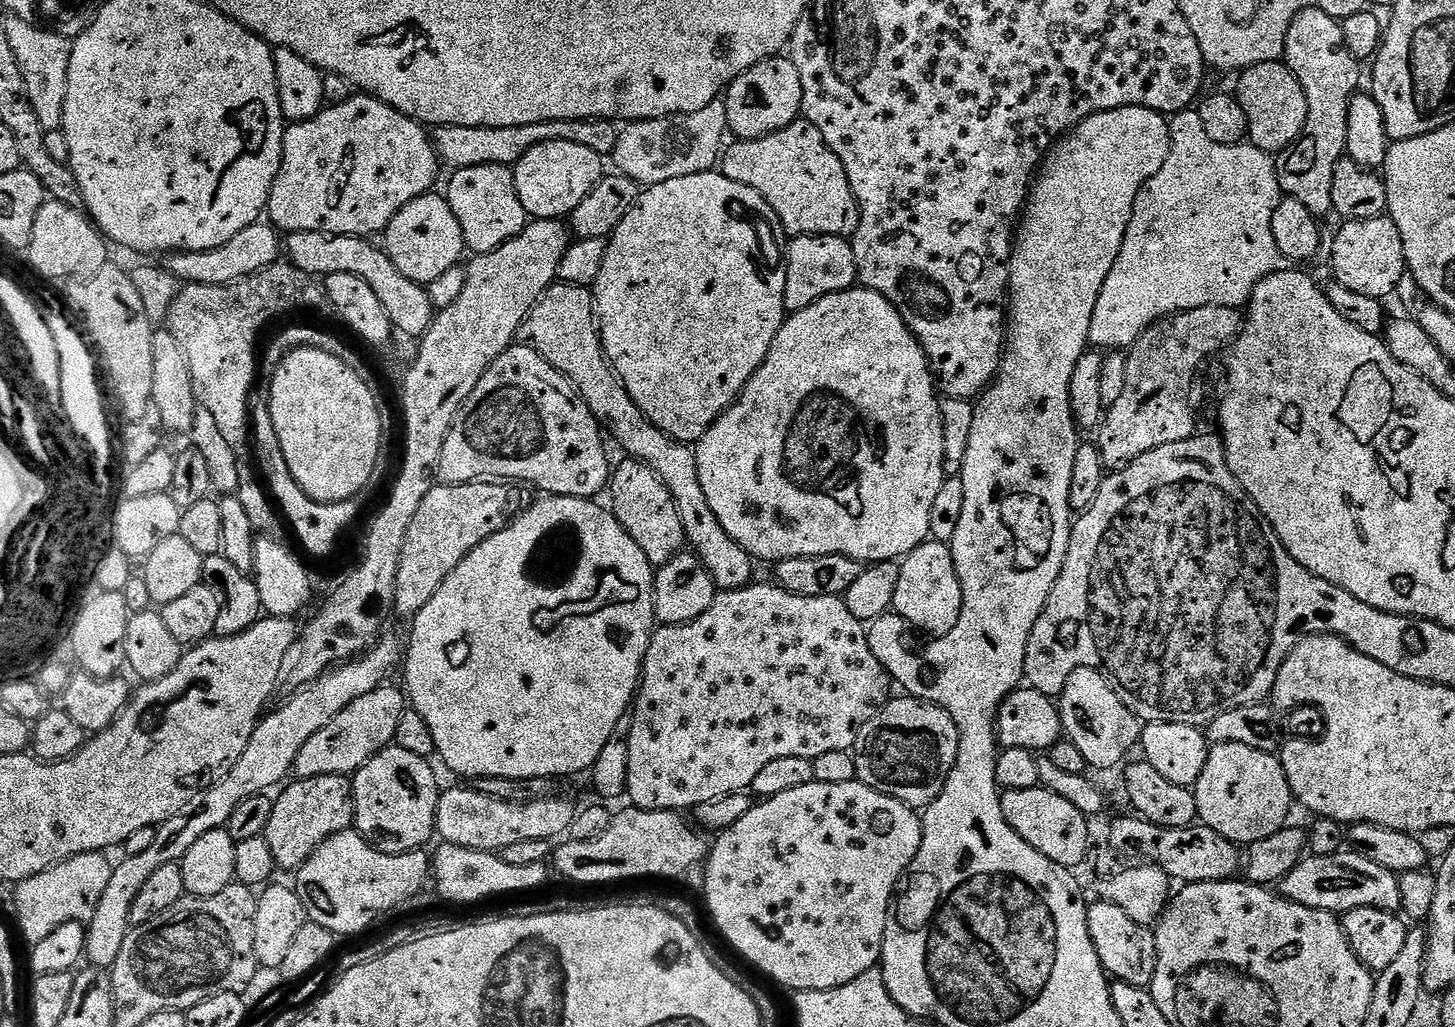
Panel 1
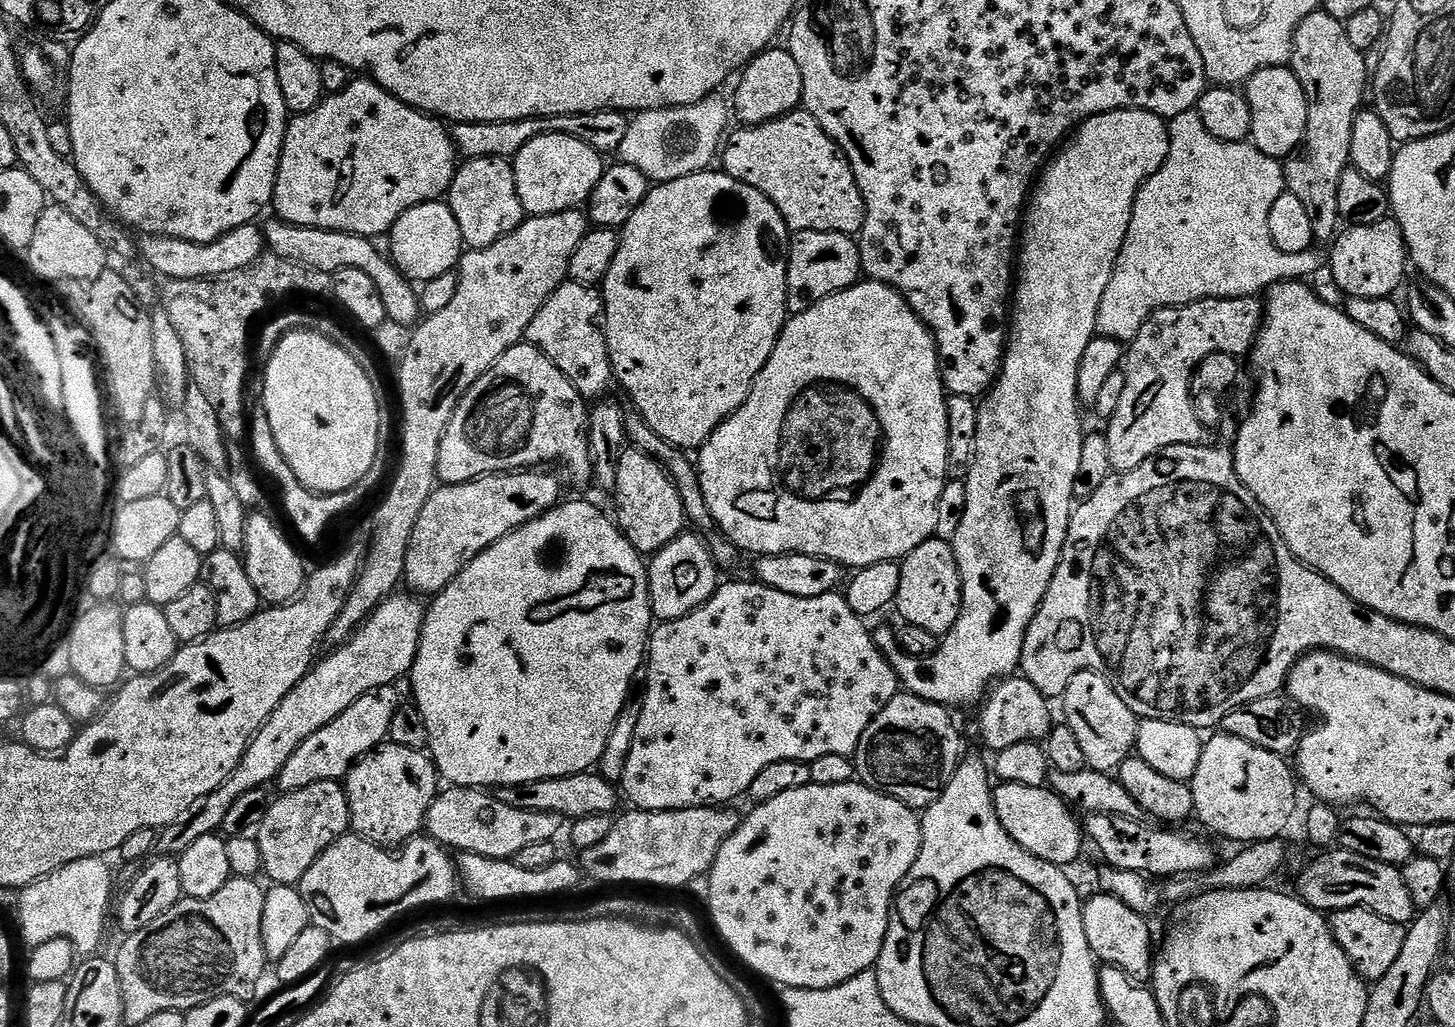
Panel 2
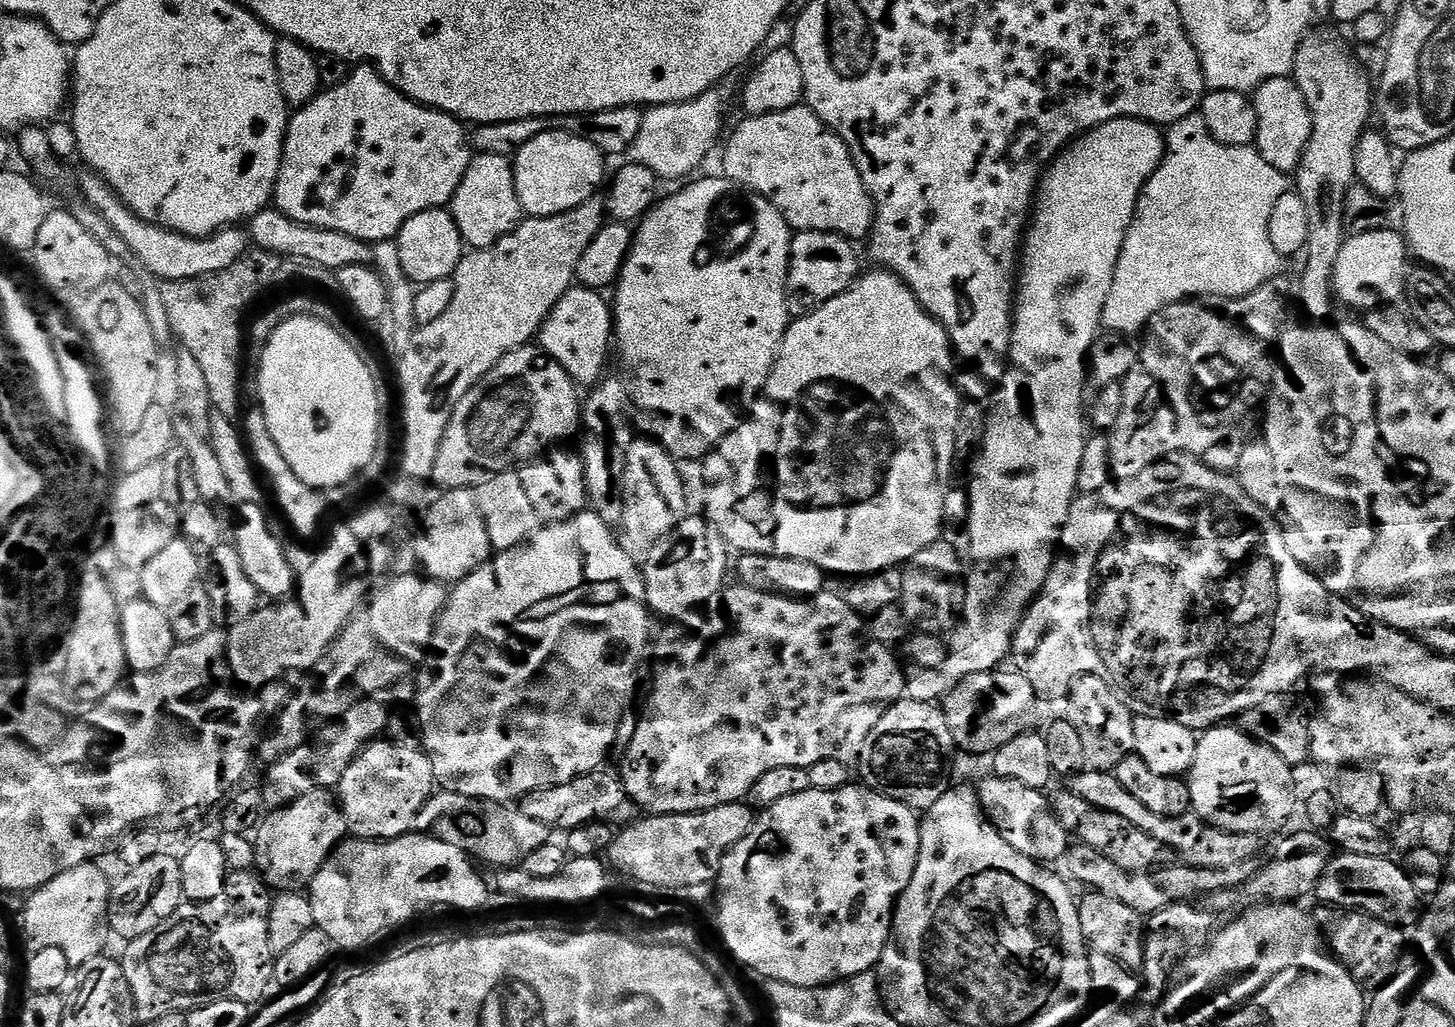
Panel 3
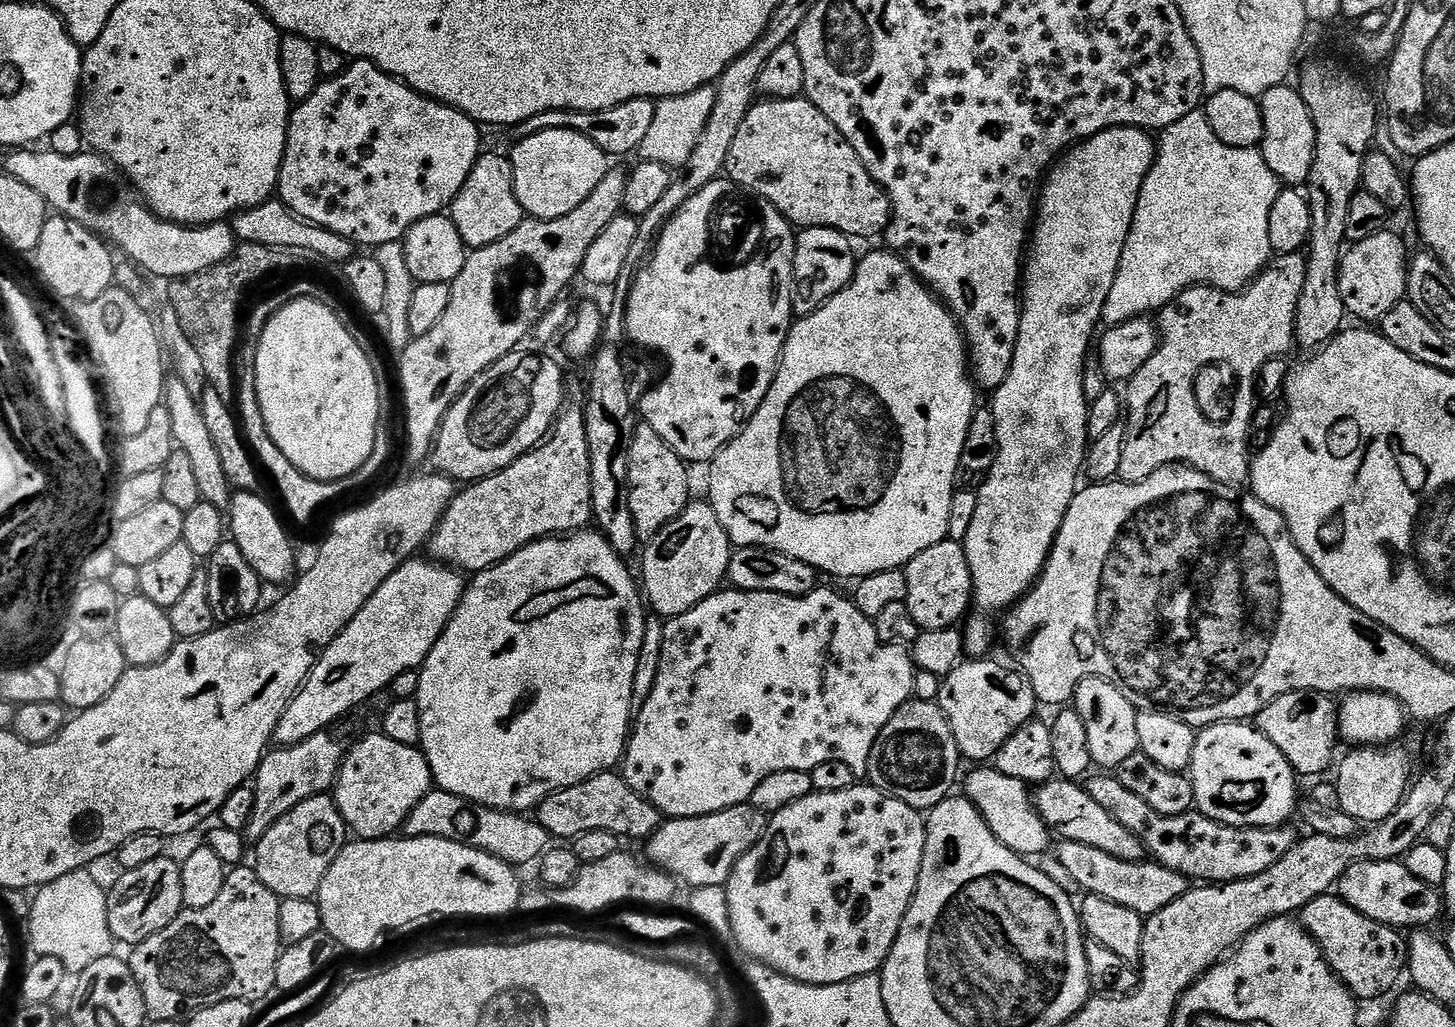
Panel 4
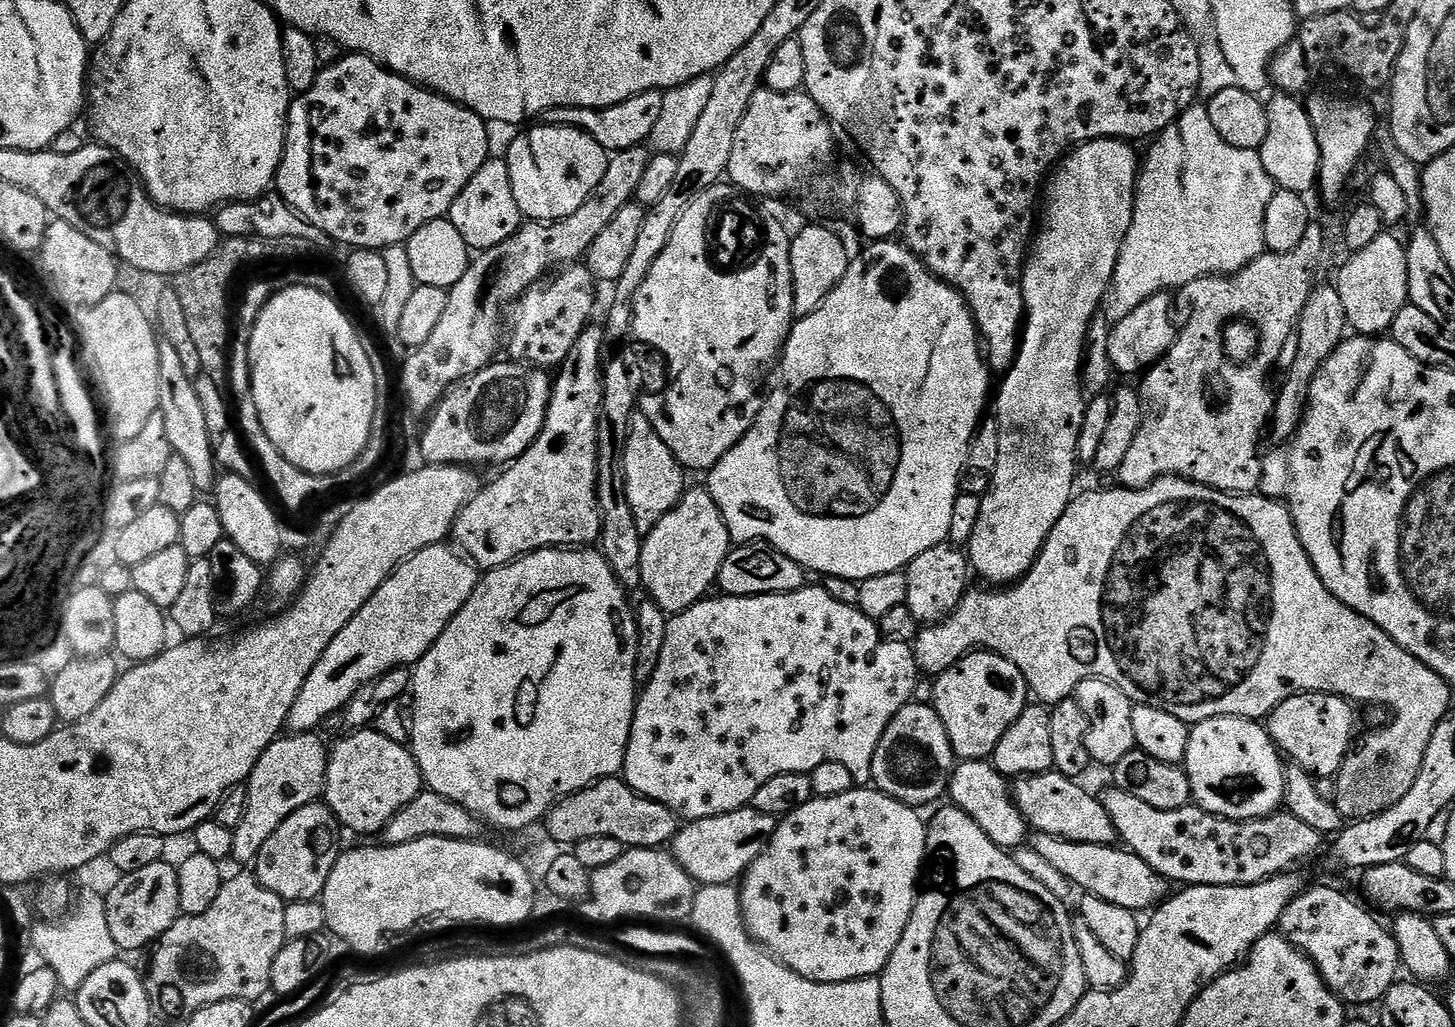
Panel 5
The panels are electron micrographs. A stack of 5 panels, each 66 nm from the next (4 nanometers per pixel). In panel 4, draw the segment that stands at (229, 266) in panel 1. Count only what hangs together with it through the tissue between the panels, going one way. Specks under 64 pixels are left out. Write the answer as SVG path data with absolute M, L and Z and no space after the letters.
M40 150L9 151L7 153L8 161L5 162L3 171L9 176L18 178L18 182L26 182L26 186L30 186L30 190L38 190L38 194L48 203L48 207L53 213L86 226L86 230L99 236L113 249L121 248L125 252L123 255L147 275L149 272L152 276L168 276L167 278L193 276L218 266L224 260L229 260L232 253L235 252L238 241L231 223L185 226L171 224L169 220L160 220L142 203L136 189L129 184L127 176L104 156L91 150L83 150L74 157L63 157L51 150L36 151Z

